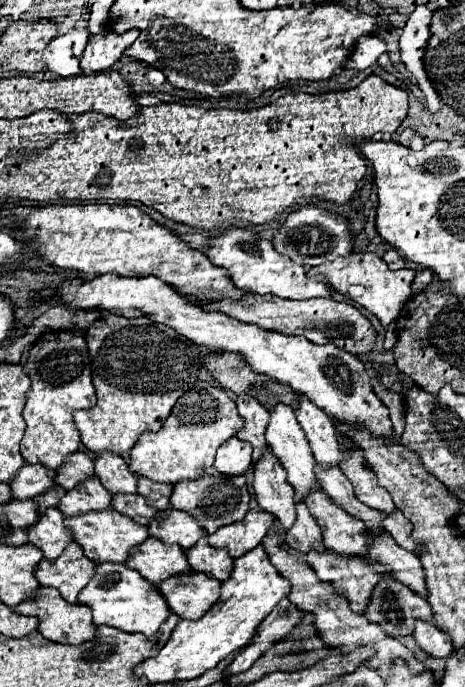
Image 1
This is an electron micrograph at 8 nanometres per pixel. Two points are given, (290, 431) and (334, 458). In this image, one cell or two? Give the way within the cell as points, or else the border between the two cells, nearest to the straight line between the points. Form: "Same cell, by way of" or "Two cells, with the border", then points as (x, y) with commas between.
Two cells, with the border (293, 409), (296, 420), (300, 423), (306, 435), (307, 443), (312, 449), (315, 461)

